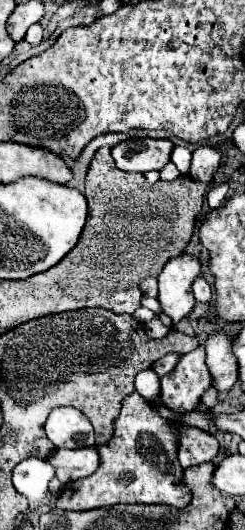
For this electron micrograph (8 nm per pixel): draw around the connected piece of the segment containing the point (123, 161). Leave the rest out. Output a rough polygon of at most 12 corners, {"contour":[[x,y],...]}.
{"contour":[[133,138],[111,152],[119,170],[145,174],[171,160],[171,140]]}

